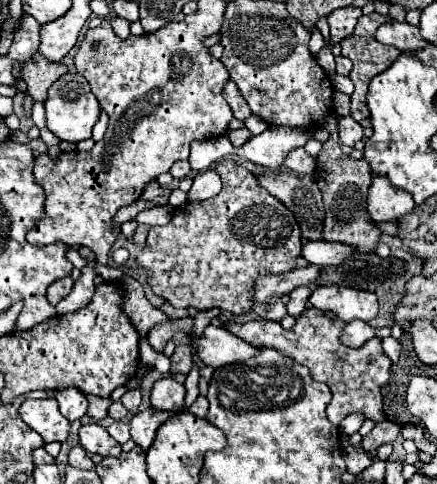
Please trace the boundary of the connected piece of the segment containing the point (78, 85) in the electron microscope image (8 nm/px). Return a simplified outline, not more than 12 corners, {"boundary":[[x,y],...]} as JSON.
{"boundary":[[65,73],[45,101],[61,141],[91,137],[101,107],[89,81]]}

